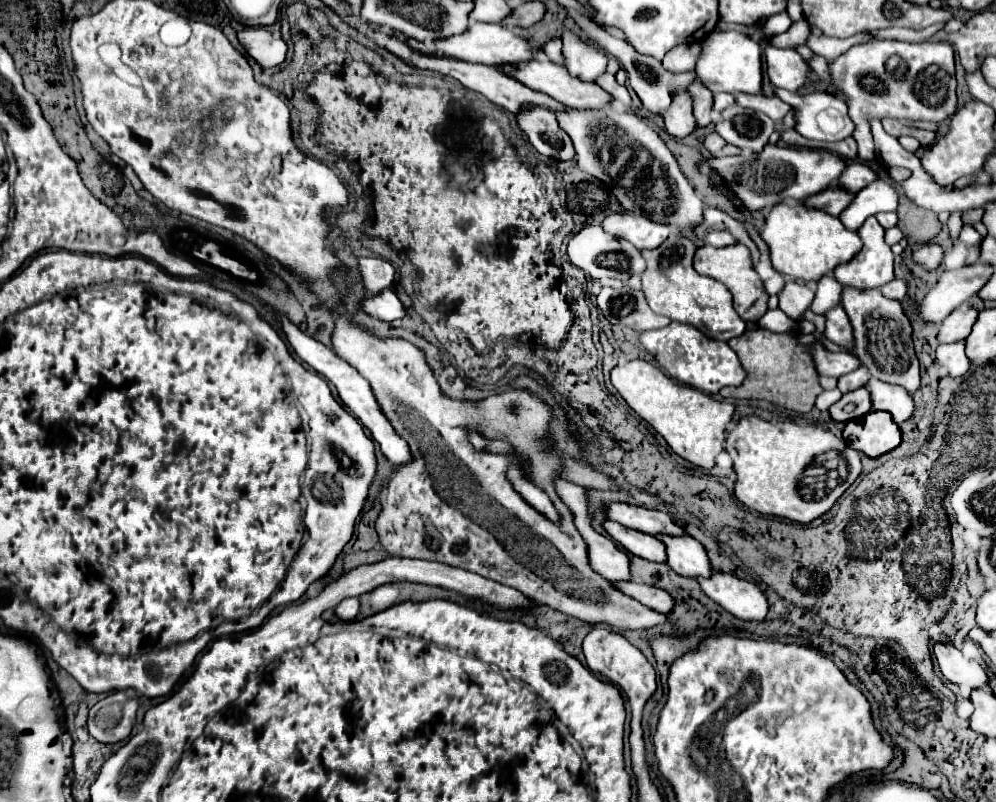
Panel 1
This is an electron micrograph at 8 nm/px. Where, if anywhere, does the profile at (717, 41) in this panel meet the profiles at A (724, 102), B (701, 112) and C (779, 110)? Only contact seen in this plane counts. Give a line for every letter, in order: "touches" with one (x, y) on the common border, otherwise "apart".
A: touches (725, 92)
B: touches (705, 85)
C: touches (748, 93)

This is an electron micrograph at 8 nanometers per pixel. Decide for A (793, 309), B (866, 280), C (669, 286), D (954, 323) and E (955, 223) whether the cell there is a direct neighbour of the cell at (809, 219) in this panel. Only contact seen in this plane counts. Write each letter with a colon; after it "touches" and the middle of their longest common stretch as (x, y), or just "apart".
A: touches (796, 280)
B: touches (854, 254)
C: apart
D: apart
E: apart

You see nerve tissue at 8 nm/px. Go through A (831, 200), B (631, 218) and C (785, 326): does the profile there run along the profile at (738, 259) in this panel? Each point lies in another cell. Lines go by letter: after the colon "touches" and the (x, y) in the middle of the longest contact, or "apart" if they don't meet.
A: apart
B: apart
C: touches (762, 316)

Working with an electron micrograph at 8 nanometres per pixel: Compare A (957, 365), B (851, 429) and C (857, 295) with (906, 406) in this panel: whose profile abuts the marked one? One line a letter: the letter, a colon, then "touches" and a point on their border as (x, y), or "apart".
A: apart
B: touches (888, 413)
C: touches (893, 383)

